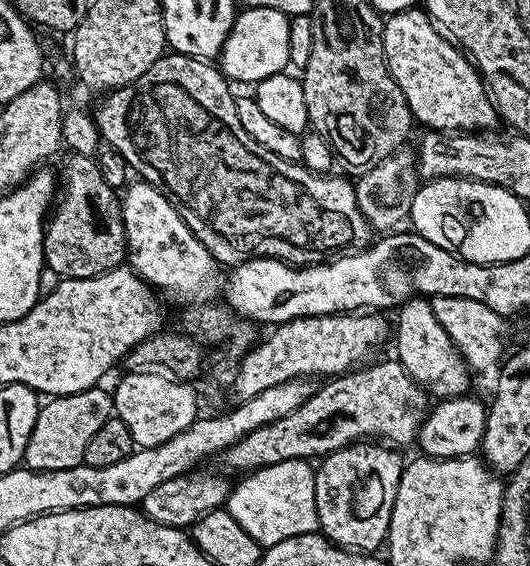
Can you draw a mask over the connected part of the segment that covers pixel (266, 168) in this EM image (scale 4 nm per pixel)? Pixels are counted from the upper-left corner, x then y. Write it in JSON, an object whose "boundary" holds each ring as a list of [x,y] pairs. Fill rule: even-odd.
{"boundary":[[[170,51],[163,55],[159,61],[152,63],[152,67],[148,67],[148,71],[144,71],[144,75],[140,75],[140,79],[103,96],[106,98],[103,99],[98,113],[96,111],[97,129],[101,134],[101,140],[109,148],[120,151],[120,155],[124,155],[127,165],[141,180],[147,181],[167,197],[180,215],[180,219],[184,219],[184,223],[192,231],[192,235],[196,235],[196,239],[200,239],[200,243],[204,243],[206,250],[214,256],[214,260],[223,266],[233,267],[256,257],[271,257],[276,261],[284,261],[288,265],[305,267],[321,262],[325,258],[322,257],[325,253],[331,252],[330,254],[333,254],[335,251],[345,250],[350,247],[345,247],[345,245],[350,245],[353,241],[367,240],[366,242],[369,242],[372,230],[358,209],[353,184],[349,180],[346,182],[342,177],[334,177],[335,175],[313,173],[311,169],[307,169],[301,163],[285,161],[280,159],[280,155],[272,155],[272,151],[268,151],[268,147],[260,147],[260,143],[256,143],[256,139],[252,139],[252,135],[248,135],[248,131],[244,131],[244,127],[240,127],[240,115],[236,115],[236,97],[235,94],[230,94],[231,82],[215,66],[214,70],[210,65],[213,64],[197,57],[185,57],[182,53]]]}

